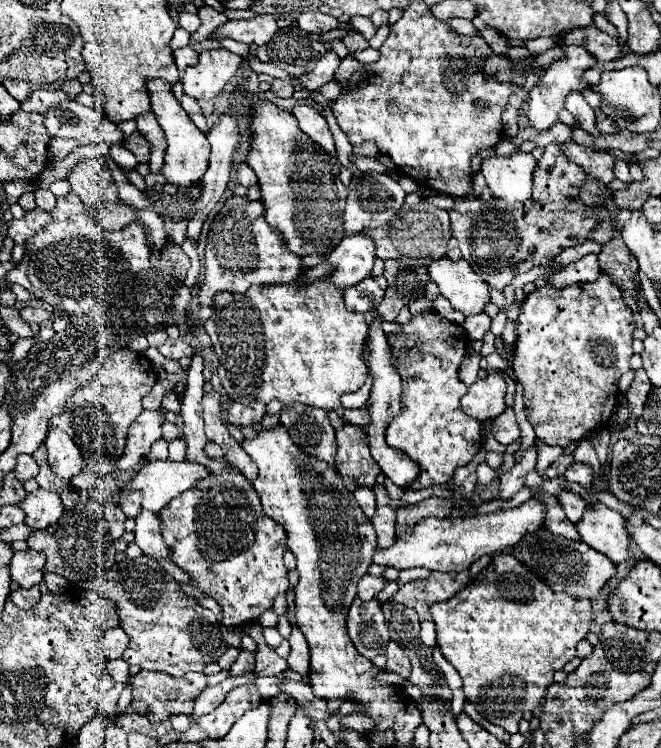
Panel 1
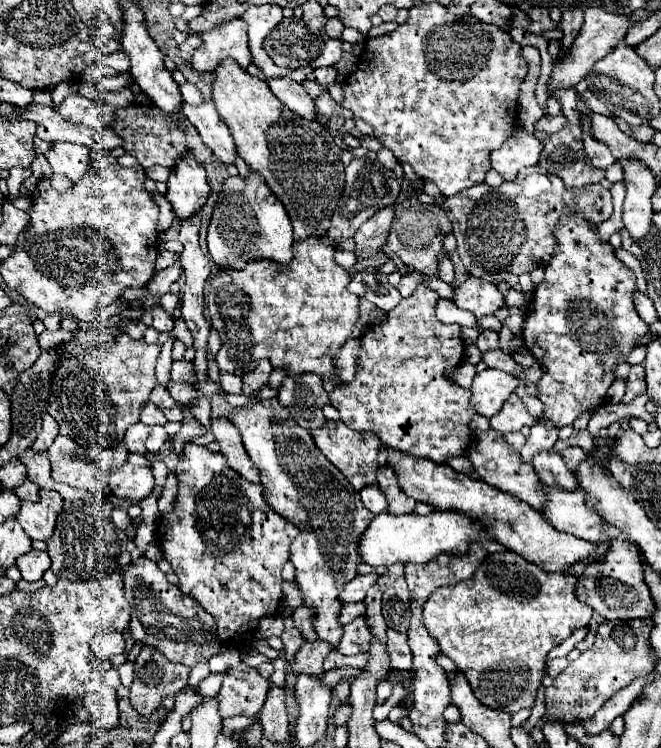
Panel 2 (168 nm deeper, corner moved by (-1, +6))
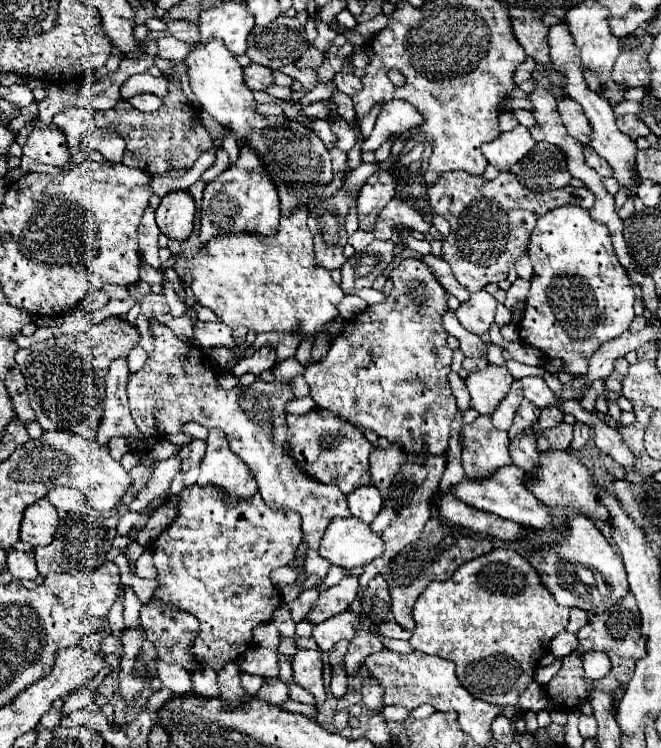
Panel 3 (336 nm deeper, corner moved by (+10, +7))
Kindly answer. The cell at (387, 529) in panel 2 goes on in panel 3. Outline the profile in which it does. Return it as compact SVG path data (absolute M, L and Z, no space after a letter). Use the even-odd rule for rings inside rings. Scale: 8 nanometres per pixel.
M357 517L333 519L319 547L321 557L347 569L365 567L373 559L381 557L383 551L383 537L363 521L357 521Z

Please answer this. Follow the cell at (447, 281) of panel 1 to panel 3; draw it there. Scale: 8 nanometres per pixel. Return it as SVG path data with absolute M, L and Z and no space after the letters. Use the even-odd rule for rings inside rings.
M481 289L477 293L471 293L469 301L459 305L457 319L465 329L473 333L483 333L483 331L489 331L493 323L495 307L497 307L495 297L489 295L485 289Z

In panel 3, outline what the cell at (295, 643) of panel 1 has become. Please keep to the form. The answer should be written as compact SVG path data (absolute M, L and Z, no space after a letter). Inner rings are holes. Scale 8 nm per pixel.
M307 589L307 591L303 591L297 599L293 599L291 603L289 603L289 609L291 609L291 617L293 617L293 621L295 623L299 623L299 621L303 621L303 619L307 619L307 615L309 615L309 609L315 605L315 601L317 601L317 589Z

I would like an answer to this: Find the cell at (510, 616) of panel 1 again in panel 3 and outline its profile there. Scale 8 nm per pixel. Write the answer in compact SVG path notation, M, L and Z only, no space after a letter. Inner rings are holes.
M493 549L493 553L467 561L447 581L433 581L419 595L415 607L415 633L409 643L413 649L449 659L457 665L457 677L461 685L477 699L493 705L517 705L521 693L533 681L533 673L543 655L549 653L549 641L565 629L569 621L569 609L557 605L555 597L543 585L539 573L531 563L513 549Z

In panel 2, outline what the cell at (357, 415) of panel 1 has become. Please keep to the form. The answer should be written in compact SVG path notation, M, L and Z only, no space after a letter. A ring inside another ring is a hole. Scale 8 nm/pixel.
M420 282L414 294L390 310L382 322L368 326L360 338L362 350L358 352L356 376L352 382L342 382L330 392L330 404L340 412L340 420L348 428L374 432L384 446L442 464L446 456L458 456L472 444L474 434L470 430L470 418L474 410L470 406L470 390L460 388L448 378L448 370L462 362L464 342L458 324L444 324L436 318L434 310L438 300L438 292L428 288L426 282Z

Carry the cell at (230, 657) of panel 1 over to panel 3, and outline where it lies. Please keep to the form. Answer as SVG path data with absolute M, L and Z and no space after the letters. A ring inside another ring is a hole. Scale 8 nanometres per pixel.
M203 665L193 673L193 691L203 699L213 699L219 695L215 671L209 665Z

